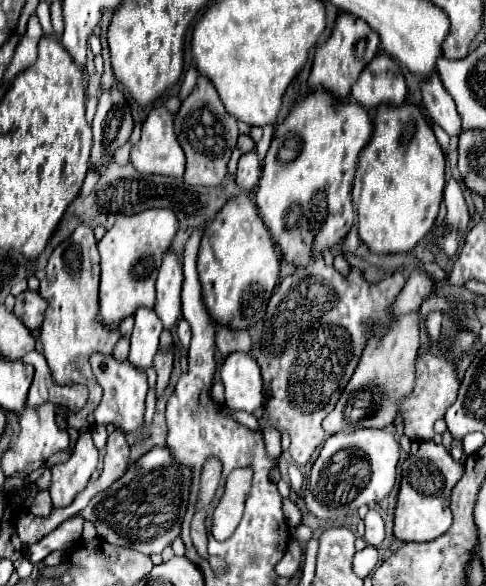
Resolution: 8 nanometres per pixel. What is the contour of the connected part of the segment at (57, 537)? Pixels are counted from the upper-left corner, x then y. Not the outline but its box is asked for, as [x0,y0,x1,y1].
[29,514,83,564]

